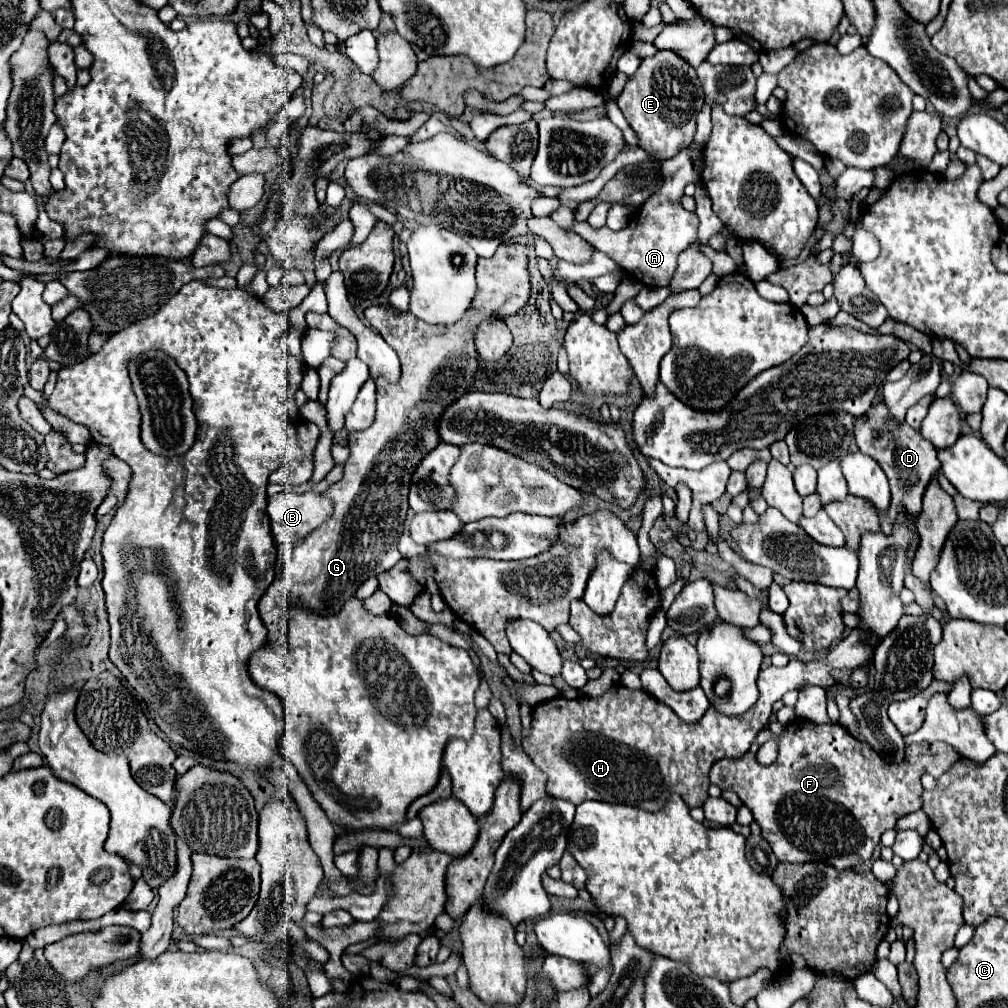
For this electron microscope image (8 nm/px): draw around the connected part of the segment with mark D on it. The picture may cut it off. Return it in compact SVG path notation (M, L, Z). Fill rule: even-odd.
M884 402L874 404L864 420L856 422L856 430L854 430L854 438L856 444L860 448L860 452L876 458L876 462L882 466L882 470L886 472L888 480L890 480L890 490L892 490L892 502L890 502L890 510L886 516L880 516L880 526L884 534L892 534L894 528L898 526L898 514L904 512L906 518L914 520L920 512L922 512L922 494L930 482L930 478L940 470L940 462L936 456L936 448L922 438L922 434L918 430L912 430L906 422L904 426L900 426L900 430L884 430L884 434L872 434L872 430L876 430L876 426L880 426L880 422L884 422L884 414L888 414L888 410L884 410Z

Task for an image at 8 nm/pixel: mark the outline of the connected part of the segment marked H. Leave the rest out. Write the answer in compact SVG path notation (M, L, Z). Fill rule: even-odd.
M852 630L834 650L830 650L830 660L790 660L784 668L768 666L760 670L760 696L744 714L726 716L720 714L716 706L710 706L694 724L680 720L672 708L662 706L648 692L630 690L622 684L612 686L598 698L552 698L534 708L532 732L522 740L522 748L548 776L548 794L572 804L600 800L656 812L666 806L672 788L678 786L678 794L688 808L702 806L708 798L708 772L712 764L722 758L742 758L756 734L768 724L776 700L790 690L802 690L806 686L828 688L834 684L834 678L830 676L832 668L864 666L864 662L870 660L870 654L872 648L864 642L862 632Z

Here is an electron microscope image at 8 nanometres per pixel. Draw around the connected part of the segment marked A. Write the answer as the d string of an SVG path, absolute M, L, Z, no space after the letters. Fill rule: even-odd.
M684 148L680 154L676 154L676 158L662 162L662 176L664 176L662 186L656 190L656 194L652 194L652 198L648 198L648 202L644 202L640 212L620 232L614 232L608 226L594 230L590 228L588 222L575 222L574 212L567 206L560 206L558 210L554 210L550 218L558 226L562 226L565 230L574 230L584 240L588 240L594 248L608 254L634 280L646 284L648 288L668 286L668 282L672 280L672 274L676 272L678 254L696 242L698 216L692 212L686 212L680 202L680 198L684 196L684 186L690 182L696 182L690 150Z

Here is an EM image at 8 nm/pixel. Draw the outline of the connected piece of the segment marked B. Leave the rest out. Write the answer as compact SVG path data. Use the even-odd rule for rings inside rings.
M280 492L268 500L272 536L278 544L300 542L332 514L332 500L318 492Z

